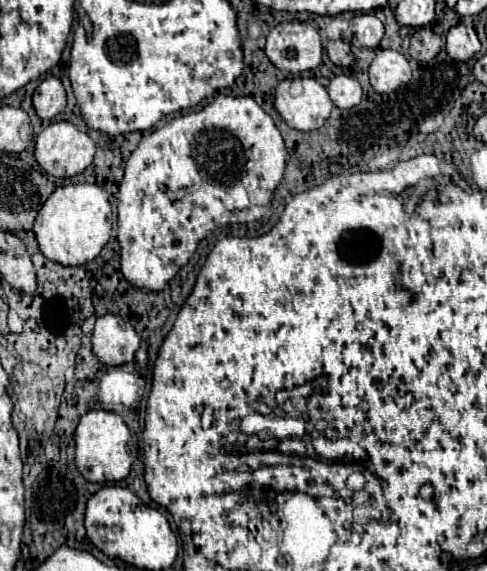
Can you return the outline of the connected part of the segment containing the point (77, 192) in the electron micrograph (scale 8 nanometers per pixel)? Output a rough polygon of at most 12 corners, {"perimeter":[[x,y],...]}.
{"perimeter":[[56,187],[34,219],[44,257],[92,261],[110,239],[110,195]]}

